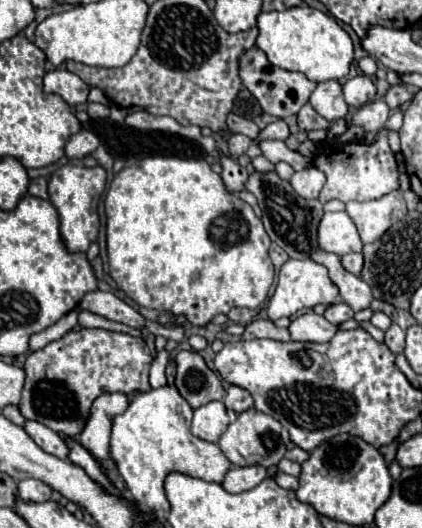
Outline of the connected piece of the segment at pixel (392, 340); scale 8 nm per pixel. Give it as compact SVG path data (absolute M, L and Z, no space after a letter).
M391 324L391 328L385 332L385 344L393 354L403 352L403 348L405 348L405 330L401 330L397 324Z

